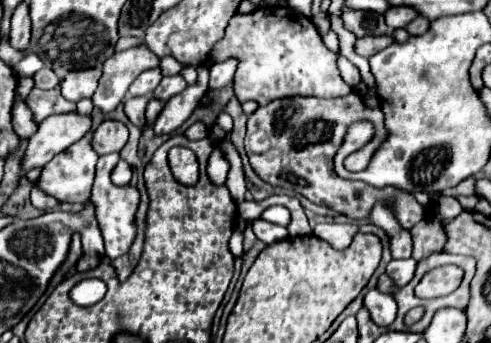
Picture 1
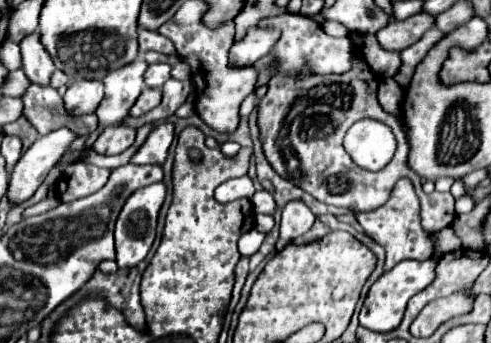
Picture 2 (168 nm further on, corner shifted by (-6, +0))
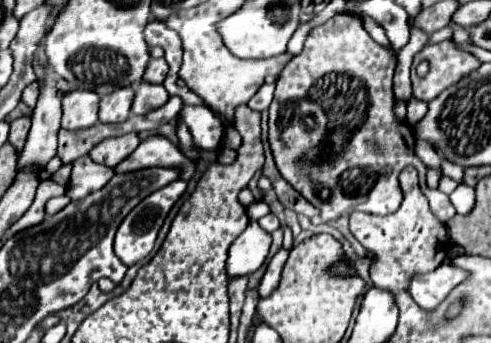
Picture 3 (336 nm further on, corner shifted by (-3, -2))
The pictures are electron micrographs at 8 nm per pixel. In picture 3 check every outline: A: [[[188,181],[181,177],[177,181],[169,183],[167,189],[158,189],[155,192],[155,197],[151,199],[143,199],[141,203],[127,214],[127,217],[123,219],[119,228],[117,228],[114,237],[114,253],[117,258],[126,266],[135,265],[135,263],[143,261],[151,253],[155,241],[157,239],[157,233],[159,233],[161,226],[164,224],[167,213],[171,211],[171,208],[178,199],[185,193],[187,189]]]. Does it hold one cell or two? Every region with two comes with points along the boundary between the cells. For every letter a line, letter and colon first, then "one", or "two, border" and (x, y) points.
A: one

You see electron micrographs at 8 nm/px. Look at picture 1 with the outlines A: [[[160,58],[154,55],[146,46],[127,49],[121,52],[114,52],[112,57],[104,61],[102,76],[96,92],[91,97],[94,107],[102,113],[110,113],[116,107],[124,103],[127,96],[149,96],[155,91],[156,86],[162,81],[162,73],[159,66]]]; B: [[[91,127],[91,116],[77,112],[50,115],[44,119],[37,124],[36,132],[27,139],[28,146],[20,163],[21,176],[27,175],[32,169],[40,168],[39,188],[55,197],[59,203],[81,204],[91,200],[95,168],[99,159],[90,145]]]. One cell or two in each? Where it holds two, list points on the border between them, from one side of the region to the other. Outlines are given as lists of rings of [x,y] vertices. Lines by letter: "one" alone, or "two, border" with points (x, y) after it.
A: two, border (158, 66), (144, 70), (131, 83), (128, 88), (128, 94)
B: two, border (90, 132), (58, 152), (41, 169)

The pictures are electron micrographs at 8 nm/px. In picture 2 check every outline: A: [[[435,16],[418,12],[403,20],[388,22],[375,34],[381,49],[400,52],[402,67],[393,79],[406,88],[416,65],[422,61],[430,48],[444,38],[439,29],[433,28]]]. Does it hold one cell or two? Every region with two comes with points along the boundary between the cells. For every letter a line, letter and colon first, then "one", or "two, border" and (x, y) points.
A: two, border (432, 28), (430, 27), (418, 40), (406, 46), (400, 52)

